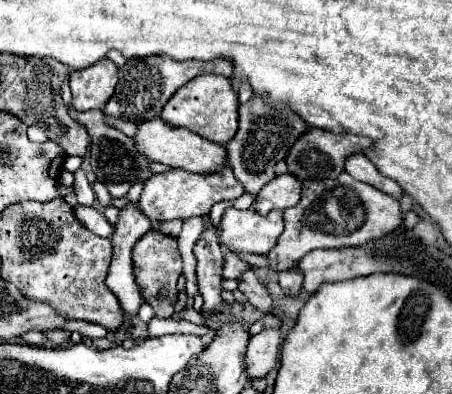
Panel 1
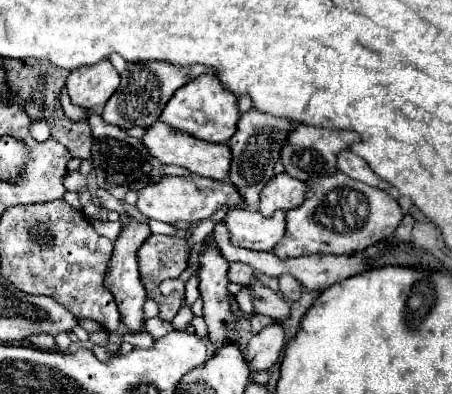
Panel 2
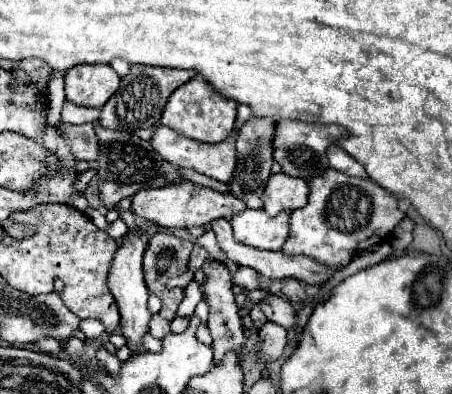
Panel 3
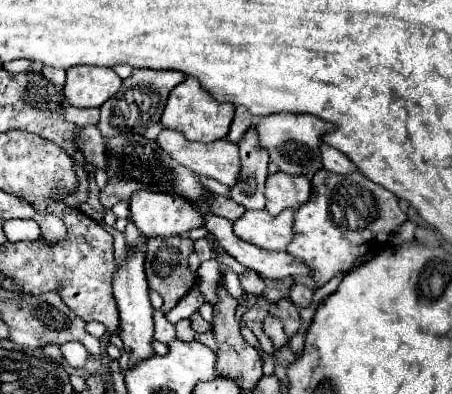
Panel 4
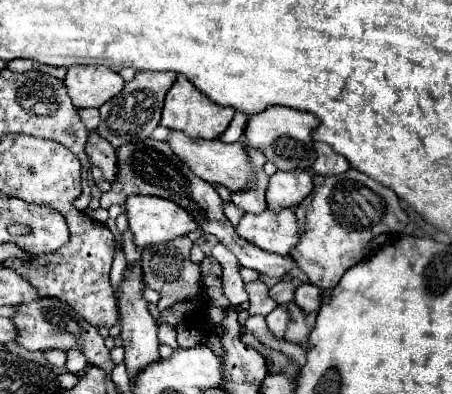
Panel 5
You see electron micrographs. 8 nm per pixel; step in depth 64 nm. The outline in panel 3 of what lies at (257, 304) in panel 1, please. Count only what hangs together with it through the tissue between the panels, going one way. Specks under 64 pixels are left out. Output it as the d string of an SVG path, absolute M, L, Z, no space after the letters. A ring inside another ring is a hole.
M270 296L270 298L262 300L260 308L262 308L262 312L266 314L268 320L284 326L286 330L290 330L296 322L296 312L294 312L292 304L282 296Z

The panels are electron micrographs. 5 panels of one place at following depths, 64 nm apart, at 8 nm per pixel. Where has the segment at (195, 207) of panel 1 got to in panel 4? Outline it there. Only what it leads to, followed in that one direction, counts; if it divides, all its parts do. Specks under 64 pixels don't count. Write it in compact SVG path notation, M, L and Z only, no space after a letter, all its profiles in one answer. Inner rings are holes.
M134 192L130 198L132 222L144 238L170 238L202 226L200 212L180 200L160 192ZM216 194L208 196L210 198L210 210L218 216L224 216L228 220L238 220L244 214L244 208L240 204L236 204L232 198L222 198Z

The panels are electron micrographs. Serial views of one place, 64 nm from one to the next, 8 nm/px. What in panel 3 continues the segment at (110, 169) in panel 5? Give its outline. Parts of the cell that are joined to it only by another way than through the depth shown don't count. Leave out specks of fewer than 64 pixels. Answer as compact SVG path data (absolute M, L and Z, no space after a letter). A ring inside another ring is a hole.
M60 122L60 128L64 128L64 138L72 150L72 154L76 156L76 160L98 160L98 136L94 130L94 124L80 124L80 126L72 126L72 124L64 124Z

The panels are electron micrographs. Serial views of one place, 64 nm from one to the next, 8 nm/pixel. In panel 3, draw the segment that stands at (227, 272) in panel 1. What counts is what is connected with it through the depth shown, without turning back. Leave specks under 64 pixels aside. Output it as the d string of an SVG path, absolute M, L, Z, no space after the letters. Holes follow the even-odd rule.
M240 268L240 270L234 274L234 278L232 278L232 280L236 280L236 284L238 284L238 286L242 286L242 290L244 290L244 292L250 292L250 290L260 288L258 274L256 274L252 268Z

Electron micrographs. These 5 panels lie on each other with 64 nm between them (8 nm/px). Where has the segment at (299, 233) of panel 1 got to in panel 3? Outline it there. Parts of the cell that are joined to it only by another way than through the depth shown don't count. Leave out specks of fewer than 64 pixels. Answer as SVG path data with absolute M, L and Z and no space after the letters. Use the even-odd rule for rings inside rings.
M330 168L310 180L308 204L292 212L290 236L282 252L292 256L308 256L324 264L330 272L336 272L354 256L386 240L402 218L404 212L400 212L394 194L370 178L356 178Z

